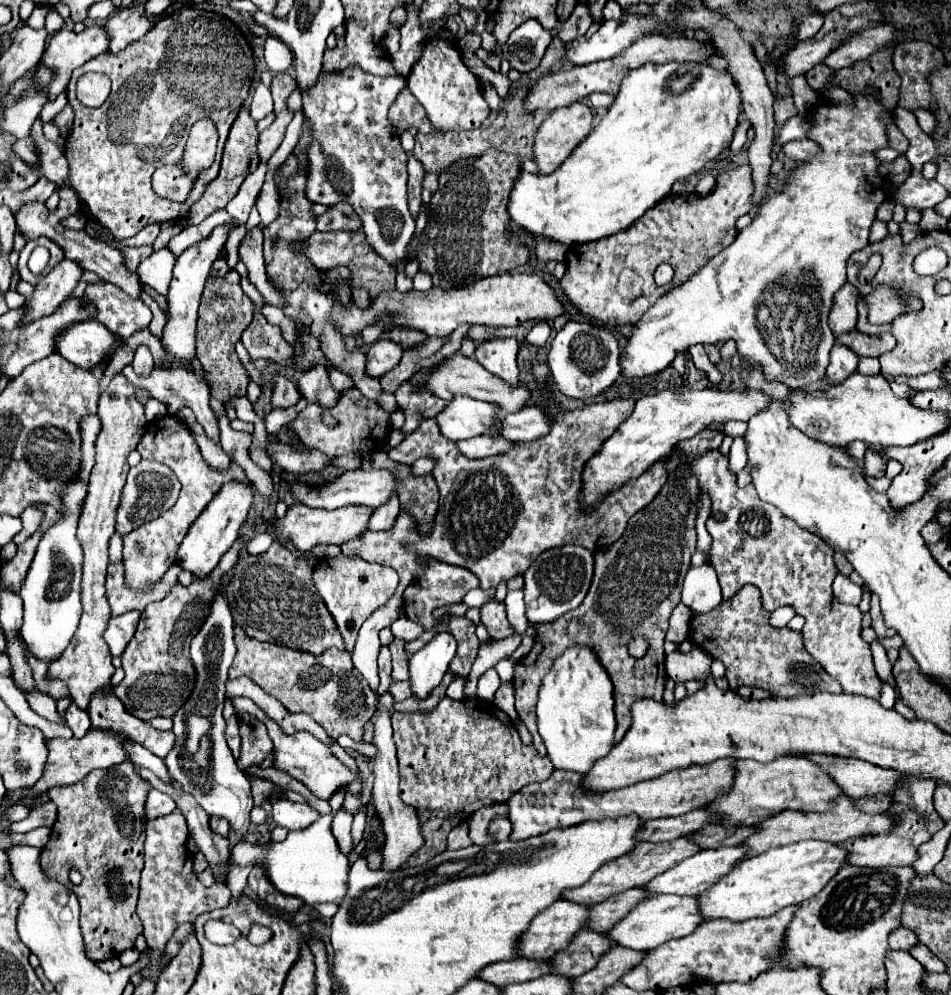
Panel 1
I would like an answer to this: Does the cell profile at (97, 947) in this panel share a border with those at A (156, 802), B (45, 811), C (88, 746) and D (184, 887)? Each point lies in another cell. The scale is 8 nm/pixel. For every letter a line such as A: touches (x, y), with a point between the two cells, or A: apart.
A: touches (144, 804)
B: touches (56, 812)
C: touches (87, 775)
D: touches (140, 878)

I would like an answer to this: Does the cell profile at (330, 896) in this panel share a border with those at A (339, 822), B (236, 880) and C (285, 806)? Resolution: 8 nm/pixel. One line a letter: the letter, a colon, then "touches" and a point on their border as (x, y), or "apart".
A: touches (335, 837)
B: touches (241, 867)
C: touches (307, 827)

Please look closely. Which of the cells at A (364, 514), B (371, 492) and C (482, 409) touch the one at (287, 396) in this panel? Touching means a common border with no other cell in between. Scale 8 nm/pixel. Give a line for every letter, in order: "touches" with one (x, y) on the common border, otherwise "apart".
A: apart
B: apart
C: apart

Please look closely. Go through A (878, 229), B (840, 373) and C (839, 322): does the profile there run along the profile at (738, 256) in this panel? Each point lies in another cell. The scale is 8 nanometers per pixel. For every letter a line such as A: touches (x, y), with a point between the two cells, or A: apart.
A: touches (869, 229)
B: touches (828, 360)
C: touches (829, 312)

